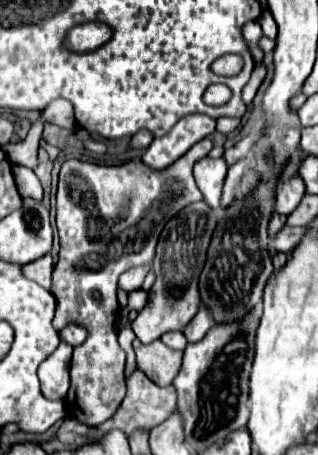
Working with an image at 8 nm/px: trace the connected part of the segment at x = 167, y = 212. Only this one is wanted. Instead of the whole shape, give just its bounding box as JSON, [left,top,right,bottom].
[52,138,212,426]

